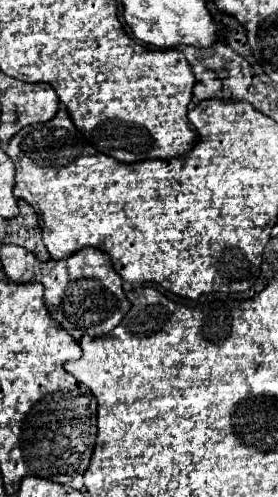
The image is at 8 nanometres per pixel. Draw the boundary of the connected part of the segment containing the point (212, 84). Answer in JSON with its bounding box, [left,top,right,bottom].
[193,70,221,100]

